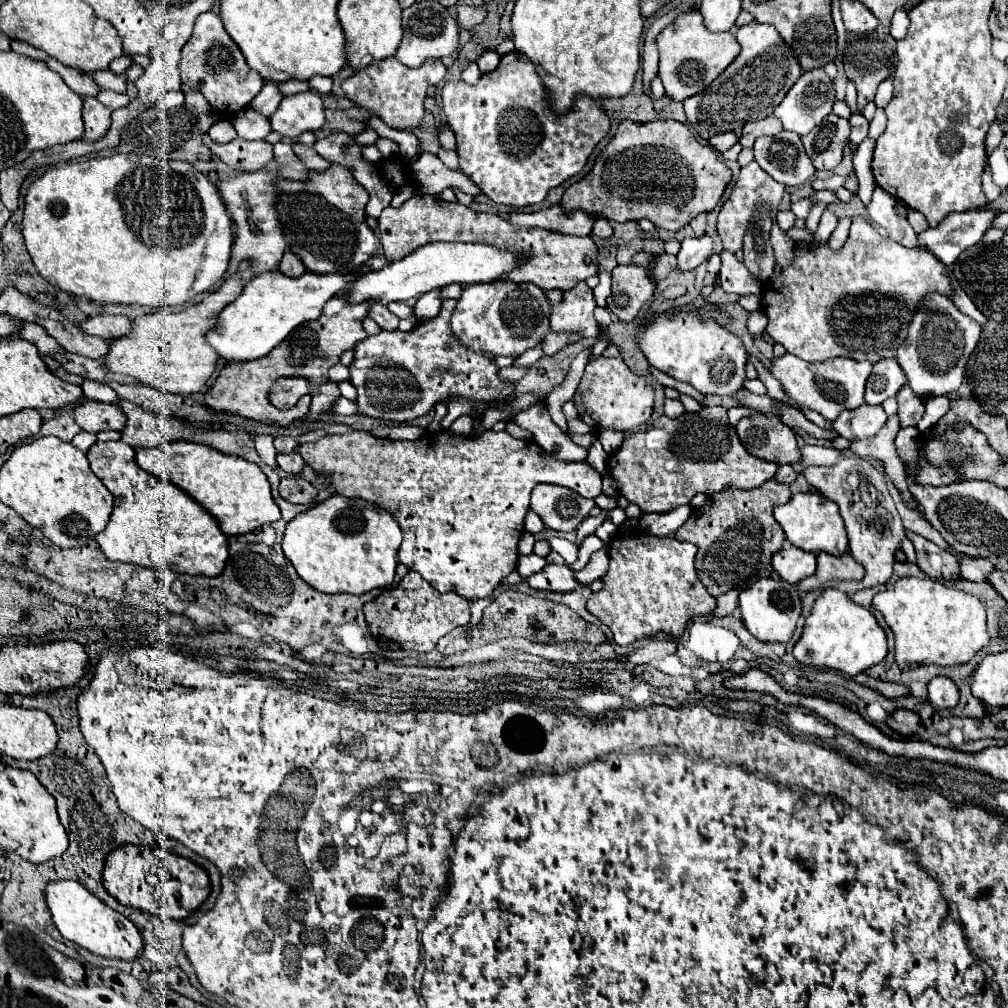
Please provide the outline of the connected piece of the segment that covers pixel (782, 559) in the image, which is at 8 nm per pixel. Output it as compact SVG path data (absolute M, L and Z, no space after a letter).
M788 547L772 557L772 565L784 581L794 585L816 571L816 555L798 547Z

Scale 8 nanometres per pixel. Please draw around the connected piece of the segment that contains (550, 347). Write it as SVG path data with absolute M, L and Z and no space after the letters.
M548 333L544 337L544 355L554 355L558 353L564 345L568 345L570 341L576 341L576 335L570 333Z

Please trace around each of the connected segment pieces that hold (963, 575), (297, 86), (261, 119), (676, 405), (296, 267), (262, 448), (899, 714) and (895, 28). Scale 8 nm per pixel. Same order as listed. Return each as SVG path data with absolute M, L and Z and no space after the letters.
M958 557L958 563L960 563L960 579L966 581L986 581L988 571L994 569L994 565L988 559Z
M284 81L284 83L280 83L278 87L280 87L280 91L282 91L284 95L292 95L292 93L300 93L300 91L310 89L308 81Z
M250 107L242 109L240 115L234 115L230 119L230 123L238 131L240 139L264 139L270 133L268 119L256 111L252 111Z
M666 399L664 415L666 417L680 417L684 413L684 405L678 399Z
M286 251L286 253L284 253L278 269L280 269L284 275L290 275L290 277L300 277L300 275L306 271L302 259L300 259L298 255L294 255L292 251Z
M264 433L264 435L256 435L254 437L254 441L256 441L256 451L258 451L258 455L262 457L262 461L266 463L266 465L270 465L272 469L278 469L278 465L276 465L276 449L274 449L274 445L272 445L272 435L270 433Z
M896 709L894 713L890 713L888 717L886 717L886 725L892 729L892 731L896 731L896 733L900 733L902 737L912 737L916 731L918 731L918 727L920 727L920 717L916 717L912 711L908 711L908 709Z
M904 9L896 11L896 15L892 17L892 23L890 23L890 35L894 39L902 39L906 35L906 29L908 29L908 15Z

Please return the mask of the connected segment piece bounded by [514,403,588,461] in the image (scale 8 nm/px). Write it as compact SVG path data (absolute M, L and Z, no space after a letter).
M538 403L536 407L530 407L528 411L522 411L520 415L516 415L514 421L516 421L516 425L532 431L534 441L540 443L540 447L544 451L548 451L550 455L554 455L556 459L586 461L588 449L572 443L570 437L552 423L544 403Z

